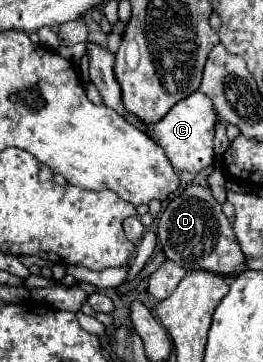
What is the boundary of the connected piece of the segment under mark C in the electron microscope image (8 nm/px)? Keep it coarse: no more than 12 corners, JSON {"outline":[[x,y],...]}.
{"outline":[[200,91],[152,131],[178,171],[214,159],[218,115]]}

